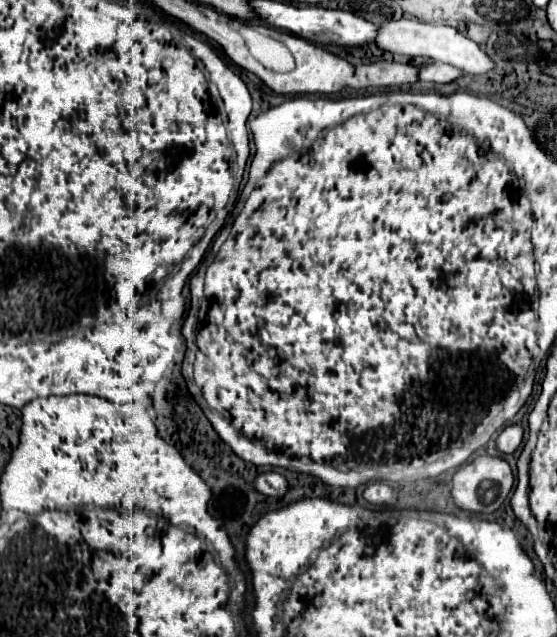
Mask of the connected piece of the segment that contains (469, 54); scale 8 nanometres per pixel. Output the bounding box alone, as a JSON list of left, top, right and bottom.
[374,19,494,75]

